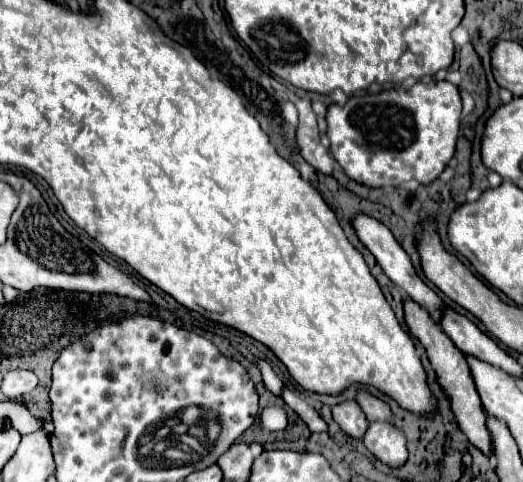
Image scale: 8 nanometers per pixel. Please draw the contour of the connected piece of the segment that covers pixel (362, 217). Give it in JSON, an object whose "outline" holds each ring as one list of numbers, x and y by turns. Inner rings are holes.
{"outline":[[357,213,357,215,353,217,351,225,355,227,355,233,357,233,359,241,363,241,363,245,367,245,367,249,375,255,375,259,377,259,377,263,381,265,381,269,385,271,385,275,387,275,399,289,403,289,403,293,405,293,409,299,415,299,419,305,423,305,423,307,431,313,431,317,433,317,435,321,439,321,439,319,441,319,441,311,443,311,443,301,435,295,435,291,431,291,431,289,417,277,417,273,415,273,415,269,413,269,413,265,411,265,409,255,407,255,407,253,401,249,401,245,395,241,393,233,391,233,381,221,377,221,375,217,365,215,365,213]]}

